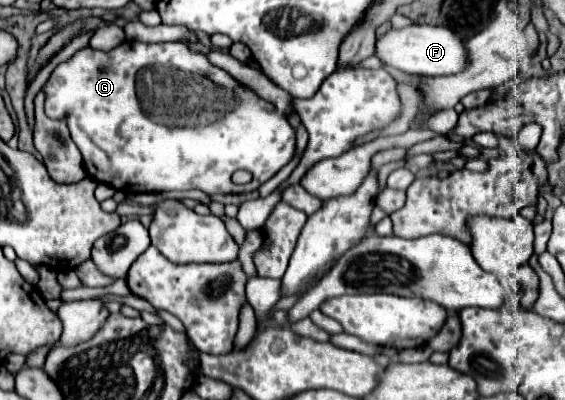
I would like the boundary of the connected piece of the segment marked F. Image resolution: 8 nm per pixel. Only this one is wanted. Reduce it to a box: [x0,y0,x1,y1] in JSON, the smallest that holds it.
[374,24,466,76]

